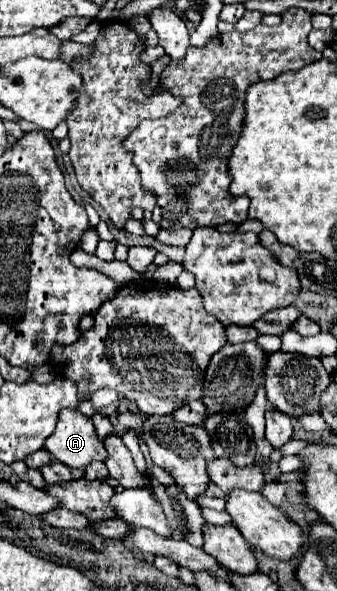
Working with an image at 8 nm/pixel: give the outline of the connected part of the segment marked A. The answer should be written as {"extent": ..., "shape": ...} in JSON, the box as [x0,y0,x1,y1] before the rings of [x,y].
{"extent":[45,409,105,469],"shape":[[[61,409],[59,413],[59,421],[55,431],[45,439],[45,449],[61,463],[77,469],[77,467],[85,467],[93,461],[105,461],[105,447],[101,443],[101,439],[95,433],[95,427],[91,423],[89,417],[85,417],[81,411],[75,409]]]}

